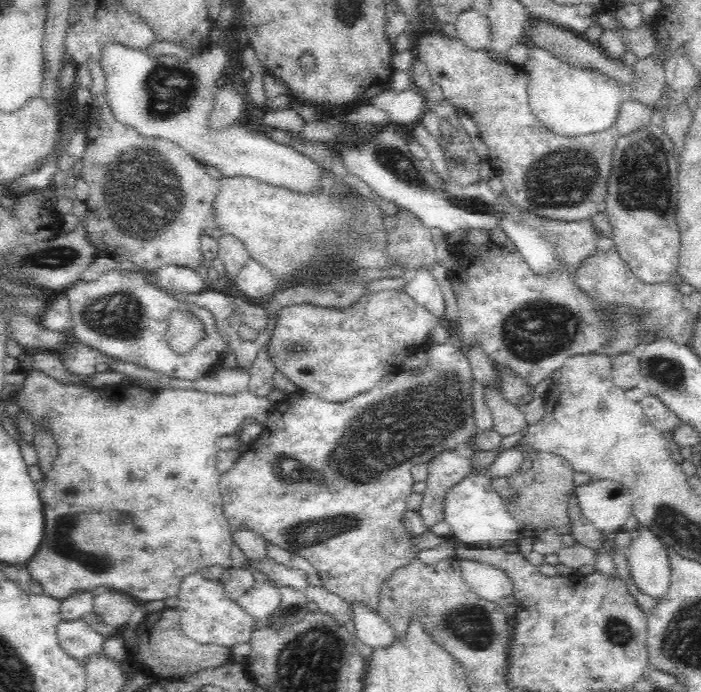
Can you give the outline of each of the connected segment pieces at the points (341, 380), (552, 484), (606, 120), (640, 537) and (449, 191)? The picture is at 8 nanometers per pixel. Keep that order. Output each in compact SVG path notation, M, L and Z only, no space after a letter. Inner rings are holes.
M382 290L382 292L366 292L348 308L322 308L310 304L296 304L284 308L274 324L272 332L266 338L266 348L272 366L276 372L282 372L292 384L300 388L300 392L314 394L316 398L328 404L344 404L358 396L372 392L386 376L394 372L402 372L402 364L408 362L412 354L428 352L430 332L442 320L432 318L424 308L420 308L404 290Z
M536 452L532 456L532 468L530 470L514 470L506 476L514 496L510 500L504 500L504 508L512 522L516 524L518 532L530 530L534 538L540 538L542 534L558 534L560 538L568 536L572 532L568 510L566 510L566 494L570 488L574 488L572 482L572 466L564 462L562 456L550 454L550 452Z
M542 50L528 52L520 70L526 76L526 98L530 110L554 134L576 136L612 126L622 98L618 96L616 80L602 70L592 68L590 64L570 64Z
M638 526L634 540L626 546L626 556L634 584L642 594L658 598L668 592L668 584L674 580L670 552L656 532Z
M380 130L362 148L344 148L342 156L348 170L358 180L362 180L386 202L392 202L400 210L412 214L422 226L426 226L426 230L438 228L450 236L458 230L492 230L500 222L498 200L490 192L490 184L480 180L478 184L464 188L456 182L440 180L436 174L424 170L422 160L410 154L408 138L392 130Z

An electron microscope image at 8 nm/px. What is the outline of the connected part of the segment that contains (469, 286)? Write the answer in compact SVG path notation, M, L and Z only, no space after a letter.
M468 240L462 244L452 244L450 252L454 264L446 270L446 274L452 284L454 296L458 300L456 322L460 324L462 340L468 342L472 348L478 348L500 372L500 376L506 374L524 382L526 390L516 400L516 406L520 410L524 410L534 400L540 382L556 376L564 366L564 362L568 362L574 356L594 354L598 348L602 348L602 342L606 338L600 334L600 326L598 326L600 322L592 312L594 306L576 288L564 264L560 264L560 268L550 270L546 274L534 272L524 260L524 256L518 252L518 248L508 250L506 244L494 244L492 240L486 240L482 244L470 244Z

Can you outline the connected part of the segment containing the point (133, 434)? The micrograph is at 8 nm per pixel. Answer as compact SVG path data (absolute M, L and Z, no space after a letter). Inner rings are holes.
M28 372L24 388L16 394L20 408L32 412L38 420L42 414L54 414L52 418L52 430L56 434L58 442L58 456L52 462L50 472L44 474L42 482L38 484L38 492L42 498L44 514L46 514L46 538L44 538L44 548L32 564L28 564L32 576L36 582L44 586L44 594L64 602L68 598L74 598L80 592L92 592L98 586L106 586L114 592L122 592L132 596L136 602L158 602L166 598L178 596L178 586L180 580L188 574L196 574L196 568L202 566L224 566L228 568L230 564L230 552L234 548L232 534L230 534L230 522L224 516L224 500L220 494L220 470L218 470L218 452L216 442L224 436L238 436L242 432L242 422L250 416L256 418L256 422L264 424L268 420L268 414L274 410L274 404L266 398L258 398L250 390L238 390L232 394L218 394L218 392L198 392L198 390L174 390L174 388L164 388L164 390L154 390L154 388L138 388L128 384L120 386L96 386L96 388L64 388L58 384L58 380L40 374L40 372Z

